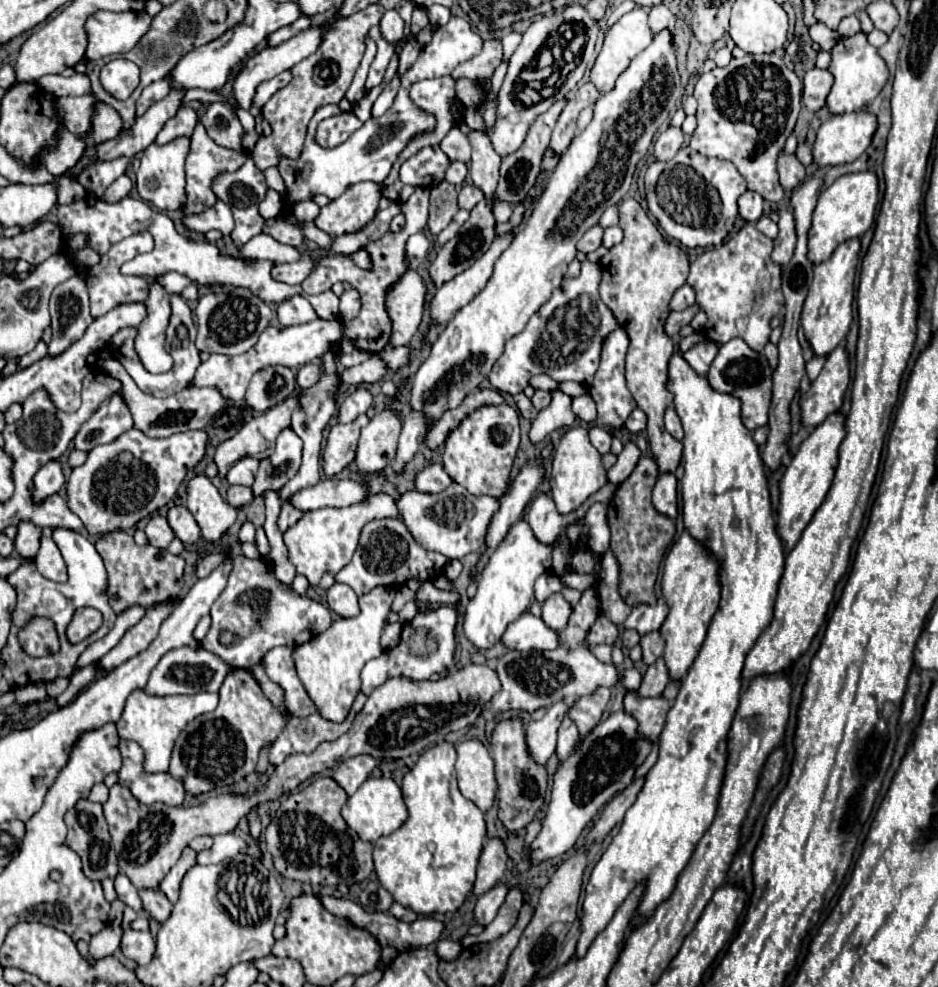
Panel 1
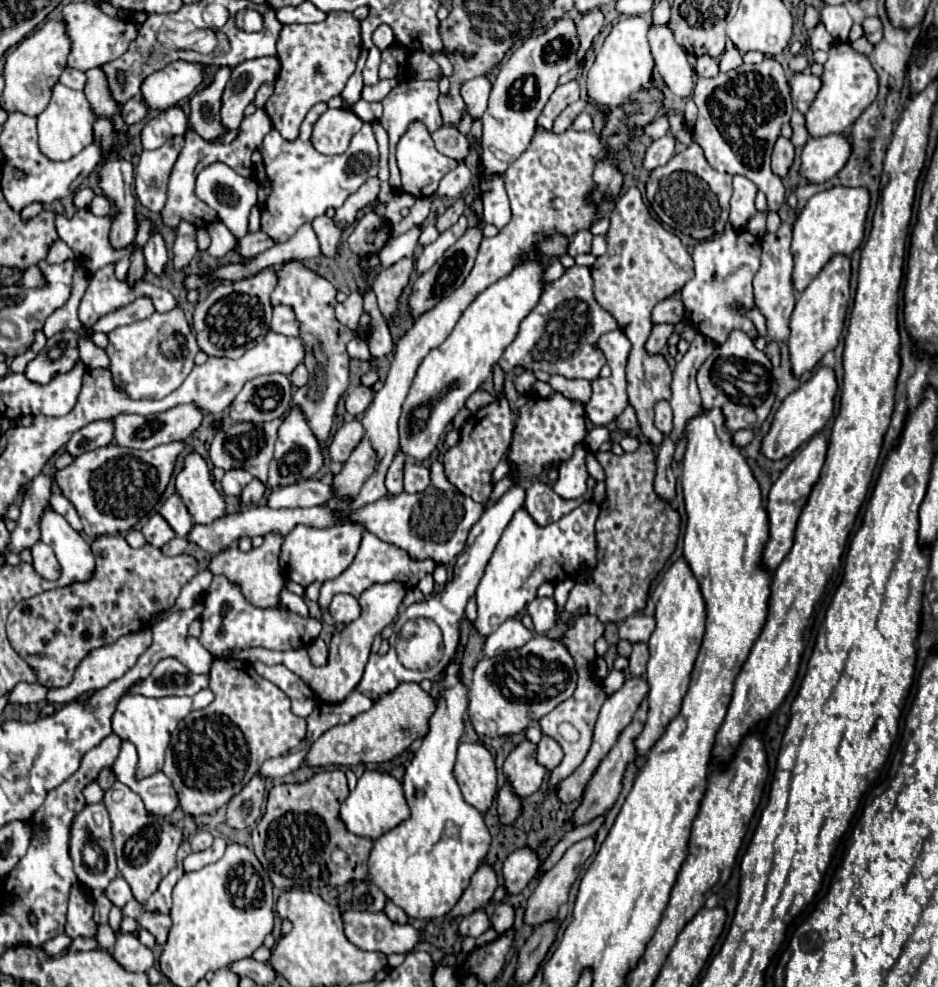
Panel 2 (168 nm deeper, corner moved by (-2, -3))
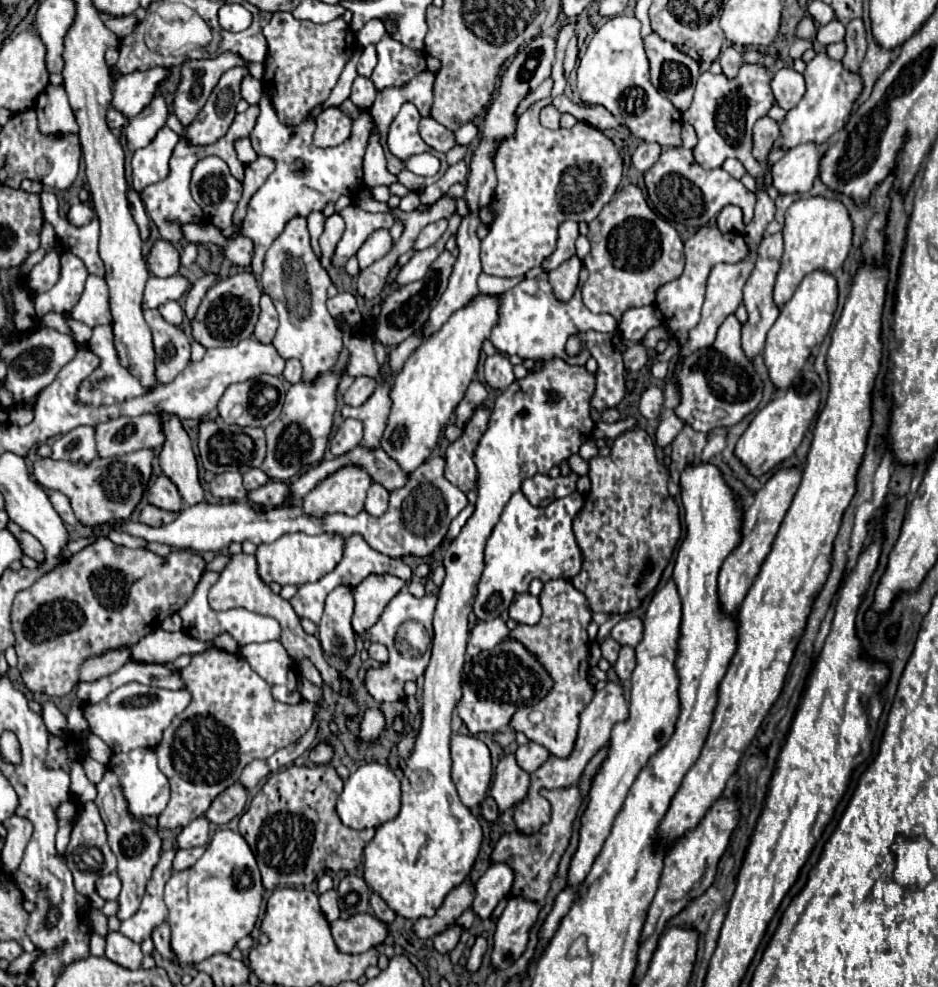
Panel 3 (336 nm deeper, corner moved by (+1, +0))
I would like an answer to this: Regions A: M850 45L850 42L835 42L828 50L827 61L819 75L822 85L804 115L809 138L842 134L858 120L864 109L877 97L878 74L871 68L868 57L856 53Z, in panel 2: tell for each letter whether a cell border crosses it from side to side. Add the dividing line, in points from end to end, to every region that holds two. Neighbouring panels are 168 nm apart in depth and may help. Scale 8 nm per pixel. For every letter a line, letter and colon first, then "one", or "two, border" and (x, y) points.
A: one

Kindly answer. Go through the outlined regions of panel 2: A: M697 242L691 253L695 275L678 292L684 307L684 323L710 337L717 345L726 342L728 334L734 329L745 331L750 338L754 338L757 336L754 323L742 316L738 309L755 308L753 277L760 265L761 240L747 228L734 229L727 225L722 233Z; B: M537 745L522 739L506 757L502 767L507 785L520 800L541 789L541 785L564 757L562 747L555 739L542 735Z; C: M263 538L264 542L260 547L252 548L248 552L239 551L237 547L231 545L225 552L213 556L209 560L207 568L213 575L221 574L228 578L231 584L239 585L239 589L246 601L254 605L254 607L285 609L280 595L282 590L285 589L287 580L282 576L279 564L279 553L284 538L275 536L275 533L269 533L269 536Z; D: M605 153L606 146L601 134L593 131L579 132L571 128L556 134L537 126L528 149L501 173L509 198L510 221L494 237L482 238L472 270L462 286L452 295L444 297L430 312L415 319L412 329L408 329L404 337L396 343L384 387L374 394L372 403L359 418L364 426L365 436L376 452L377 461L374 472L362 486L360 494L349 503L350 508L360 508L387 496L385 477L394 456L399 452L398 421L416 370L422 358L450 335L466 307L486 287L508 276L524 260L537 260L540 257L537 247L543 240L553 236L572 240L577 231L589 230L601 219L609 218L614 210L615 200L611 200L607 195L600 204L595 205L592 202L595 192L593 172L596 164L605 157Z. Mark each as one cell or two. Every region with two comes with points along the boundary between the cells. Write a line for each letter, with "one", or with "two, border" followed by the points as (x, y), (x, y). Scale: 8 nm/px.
A: one
B: two, border (537, 745), (534, 749), (535, 759), (548, 772)
C: one
D: one

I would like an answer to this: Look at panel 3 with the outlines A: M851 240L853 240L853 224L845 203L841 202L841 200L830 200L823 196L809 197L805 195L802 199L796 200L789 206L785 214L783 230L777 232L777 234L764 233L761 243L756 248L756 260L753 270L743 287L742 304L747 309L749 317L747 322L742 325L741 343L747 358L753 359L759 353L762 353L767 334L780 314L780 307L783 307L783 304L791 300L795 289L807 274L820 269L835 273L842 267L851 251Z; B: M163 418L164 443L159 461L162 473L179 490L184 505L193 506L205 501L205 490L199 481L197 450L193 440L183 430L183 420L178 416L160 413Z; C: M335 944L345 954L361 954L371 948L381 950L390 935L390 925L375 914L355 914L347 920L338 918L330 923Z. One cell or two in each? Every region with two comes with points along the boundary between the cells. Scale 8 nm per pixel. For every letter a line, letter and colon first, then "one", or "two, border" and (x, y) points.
A: two, border (782, 231), (783, 252), (772, 291), (774, 302), (780, 306)
B: one
C: one

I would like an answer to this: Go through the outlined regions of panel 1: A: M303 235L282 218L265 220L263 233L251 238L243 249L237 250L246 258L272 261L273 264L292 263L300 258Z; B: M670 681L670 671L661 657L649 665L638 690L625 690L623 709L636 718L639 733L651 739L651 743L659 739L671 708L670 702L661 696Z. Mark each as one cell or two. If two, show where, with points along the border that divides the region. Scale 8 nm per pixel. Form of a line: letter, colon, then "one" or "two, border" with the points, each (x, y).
A: two, border (263, 233), (269, 233), (278, 241), (298, 249)
B: two, border (637, 690), (644, 697), (660, 695)

